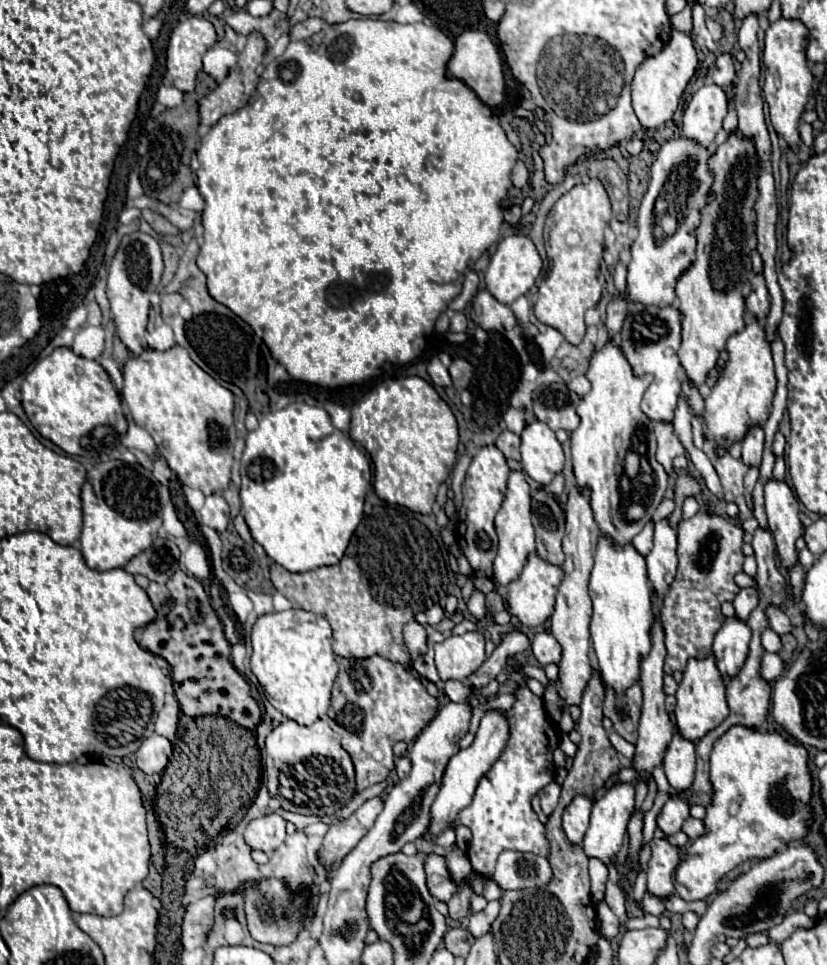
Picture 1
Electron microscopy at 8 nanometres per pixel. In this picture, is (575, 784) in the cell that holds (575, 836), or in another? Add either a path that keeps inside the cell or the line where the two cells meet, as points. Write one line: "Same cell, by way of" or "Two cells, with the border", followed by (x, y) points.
Two cells, with the border (563, 808), (566, 808), (578, 795), (583, 795), (584, 797), (590, 798)

